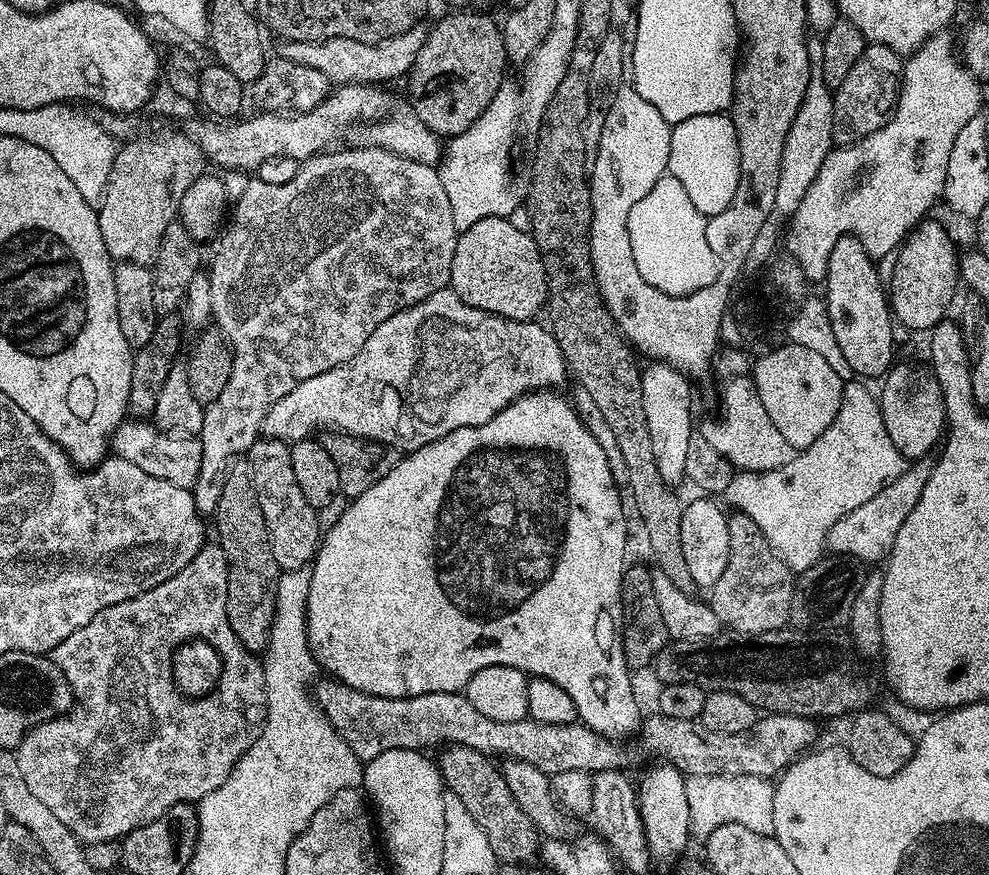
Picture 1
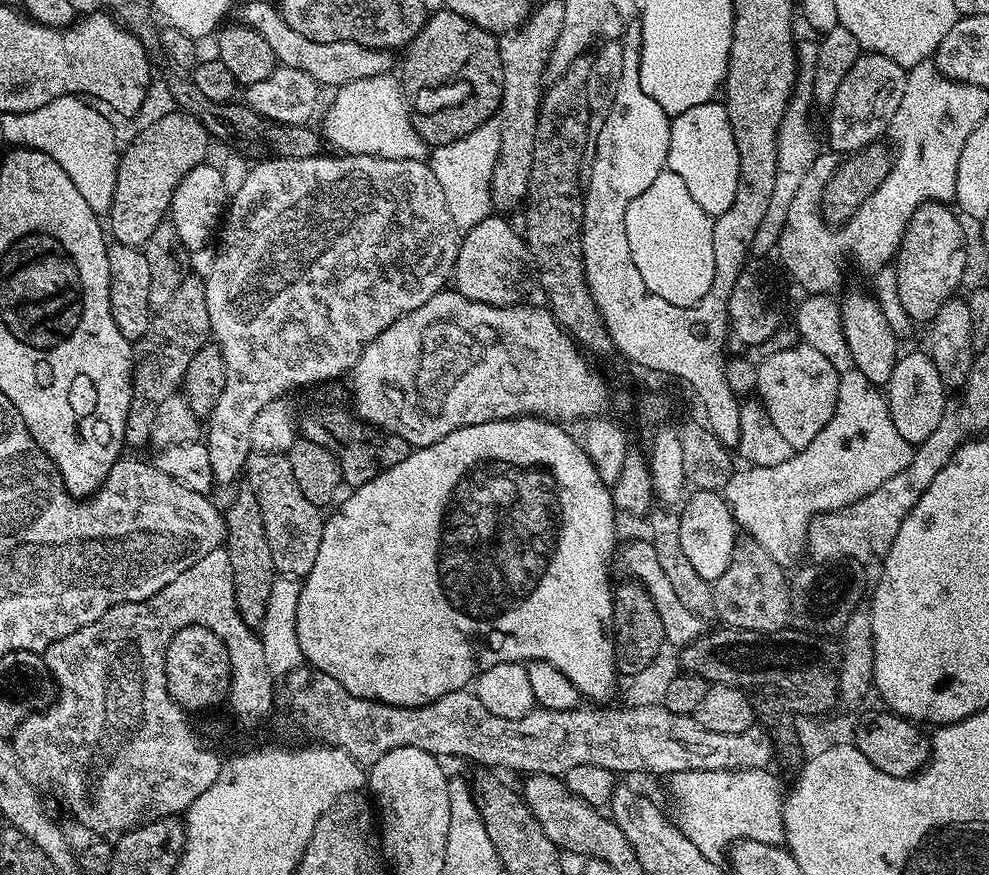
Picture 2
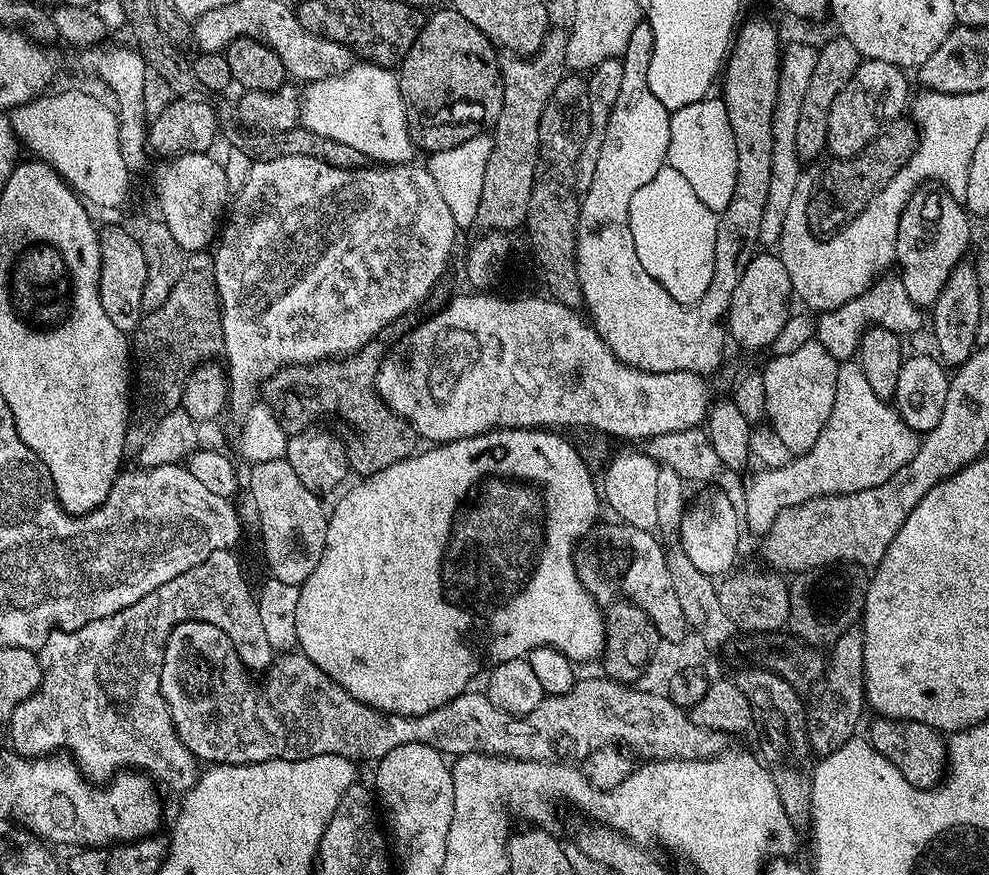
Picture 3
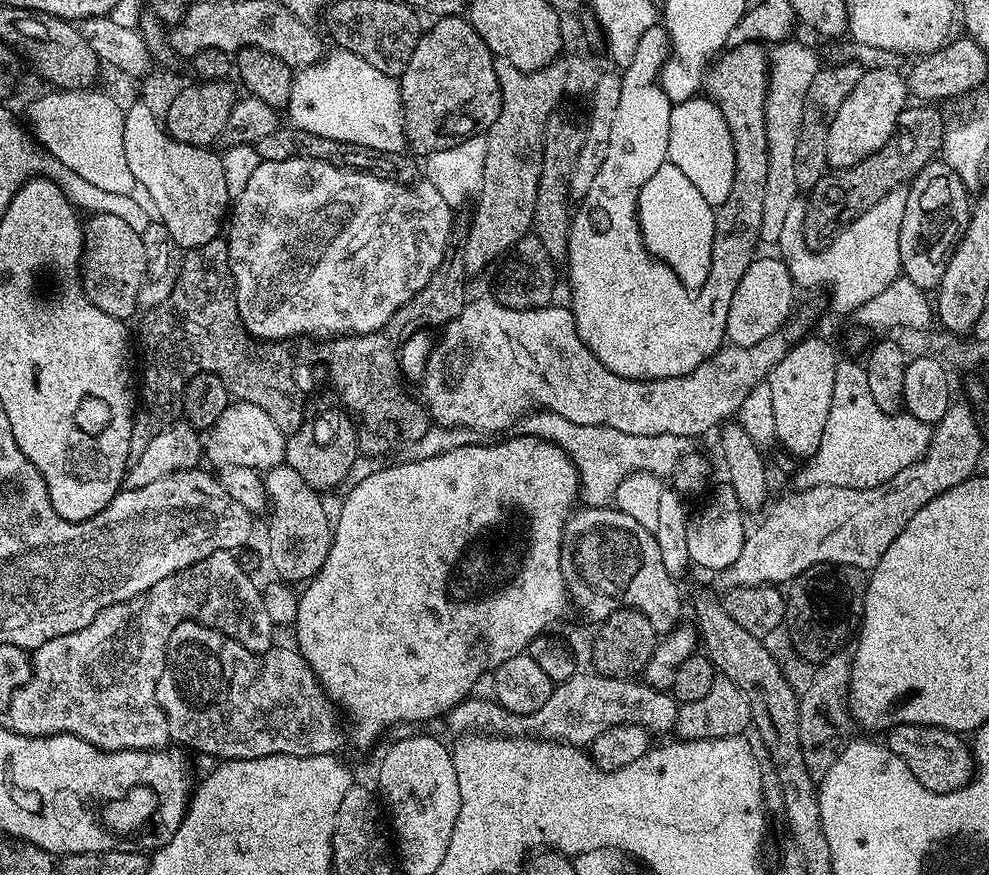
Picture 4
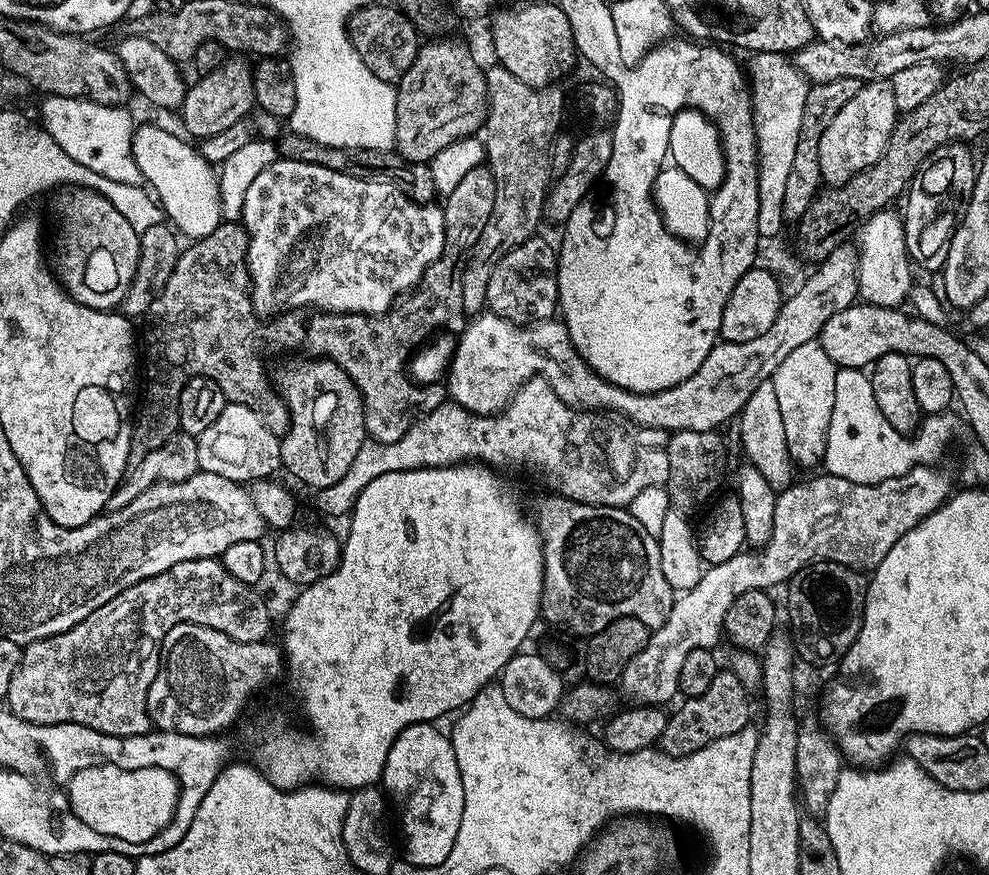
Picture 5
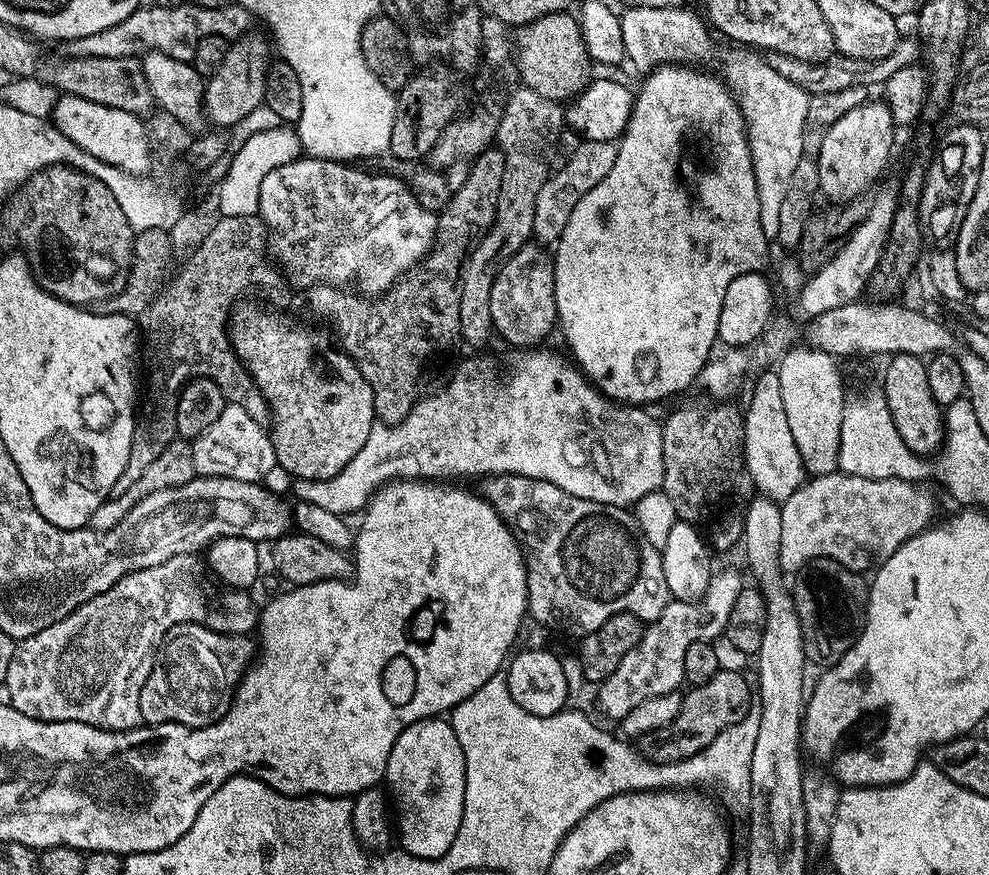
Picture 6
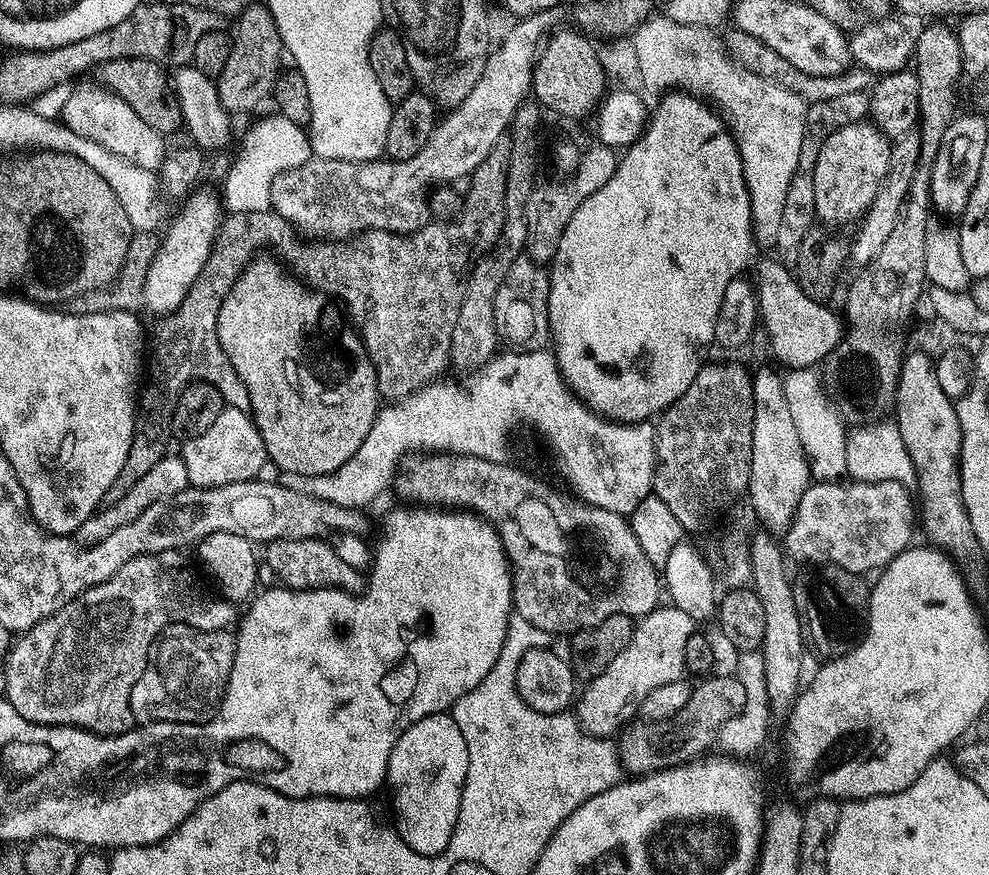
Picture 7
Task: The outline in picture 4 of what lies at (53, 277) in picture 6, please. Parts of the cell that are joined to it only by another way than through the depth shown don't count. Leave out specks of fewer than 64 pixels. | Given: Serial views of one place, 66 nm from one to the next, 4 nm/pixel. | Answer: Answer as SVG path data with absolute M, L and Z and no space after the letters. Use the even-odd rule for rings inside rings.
M98 212L89 215L87 219L84 224L84 258L82 261L84 292L90 298L90 302L94 302L94 306L98 306L98 310L110 314L116 320L131 321L131 316L135 317L138 312L136 299L146 274L146 250L140 233L135 232L130 226L126 226L126 222L122 222L122 218L118 218L114 214Z

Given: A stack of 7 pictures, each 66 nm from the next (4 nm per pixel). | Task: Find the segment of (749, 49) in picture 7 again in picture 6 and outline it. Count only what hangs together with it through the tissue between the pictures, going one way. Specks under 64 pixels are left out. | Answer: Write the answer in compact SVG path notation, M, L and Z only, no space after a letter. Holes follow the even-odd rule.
M900 38L892 52L881 60L859 60L858 58L837 55L831 63L827 64L811 60L799 60L789 56L773 55L771 61L774 70L778 70L778 74L782 74L782 78L790 78L790 82L794 82L805 92L817 96L818 94L828 94L830 90L846 90L849 86L884 85L890 78L890 74L895 74L897 70L916 64L921 59L921 45L915 39L913 40ZM828 66L829 68L827 68Z

